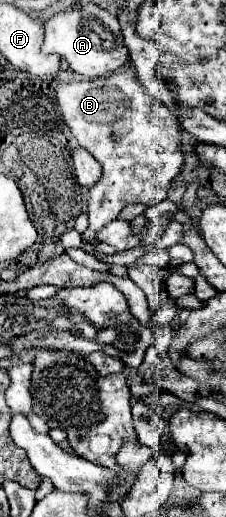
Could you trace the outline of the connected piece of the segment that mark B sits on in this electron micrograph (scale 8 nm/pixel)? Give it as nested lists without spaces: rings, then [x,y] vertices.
[[[111,73],[109,77],[95,81],[69,81],[57,85],[57,99],[61,105],[63,121],[69,125],[71,133],[103,167],[103,179],[89,191],[89,227],[81,235],[83,245],[95,247],[99,243],[97,233],[117,219],[123,207],[133,203],[143,203],[145,207],[157,205],[167,197],[171,181],[181,171],[185,157],[181,153],[181,133],[177,117],[157,99],[153,99],[143,85],[129,73]]]

